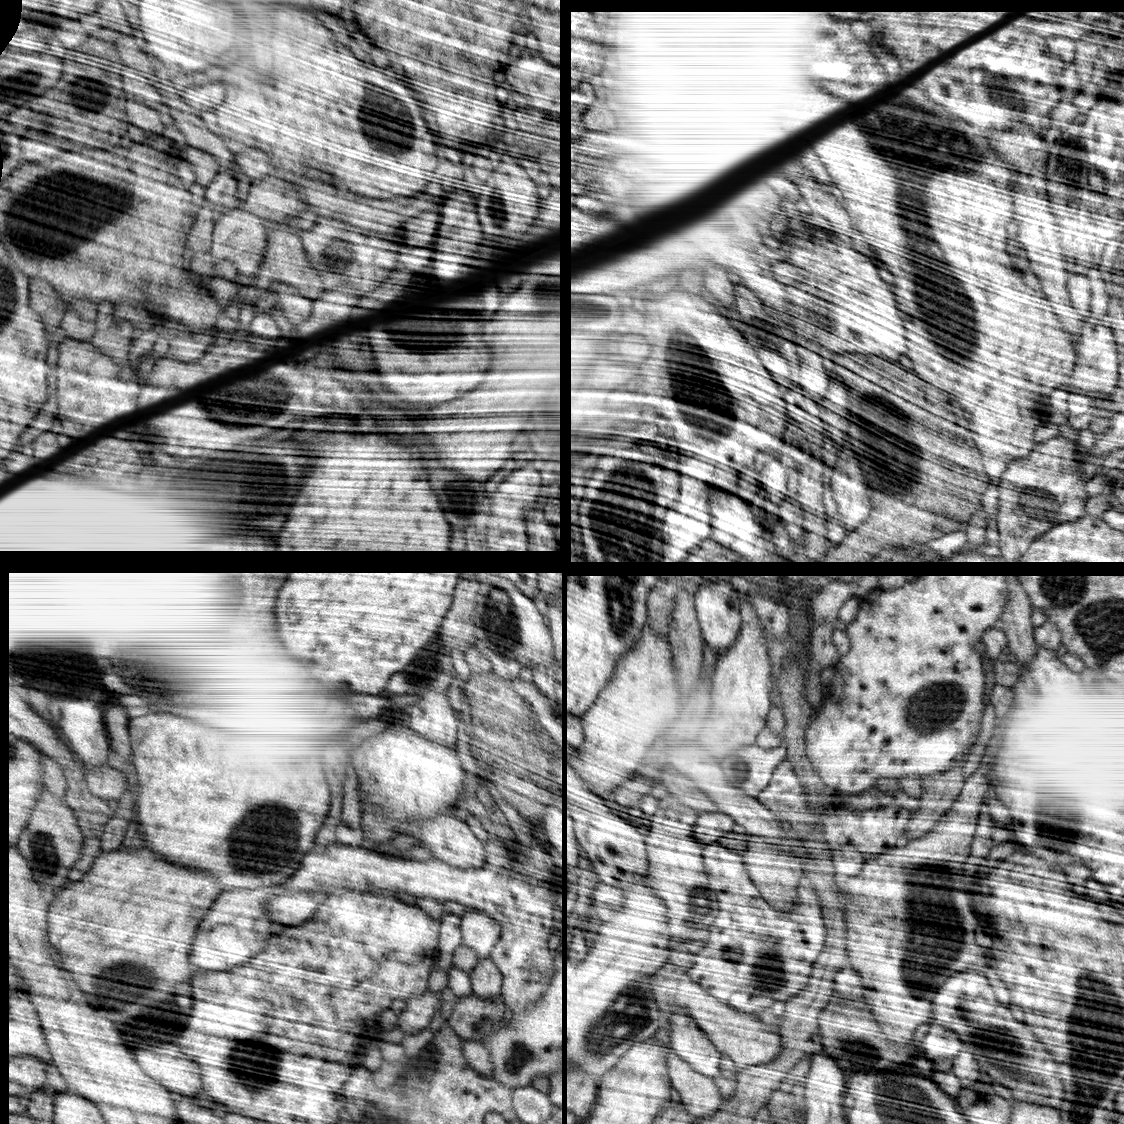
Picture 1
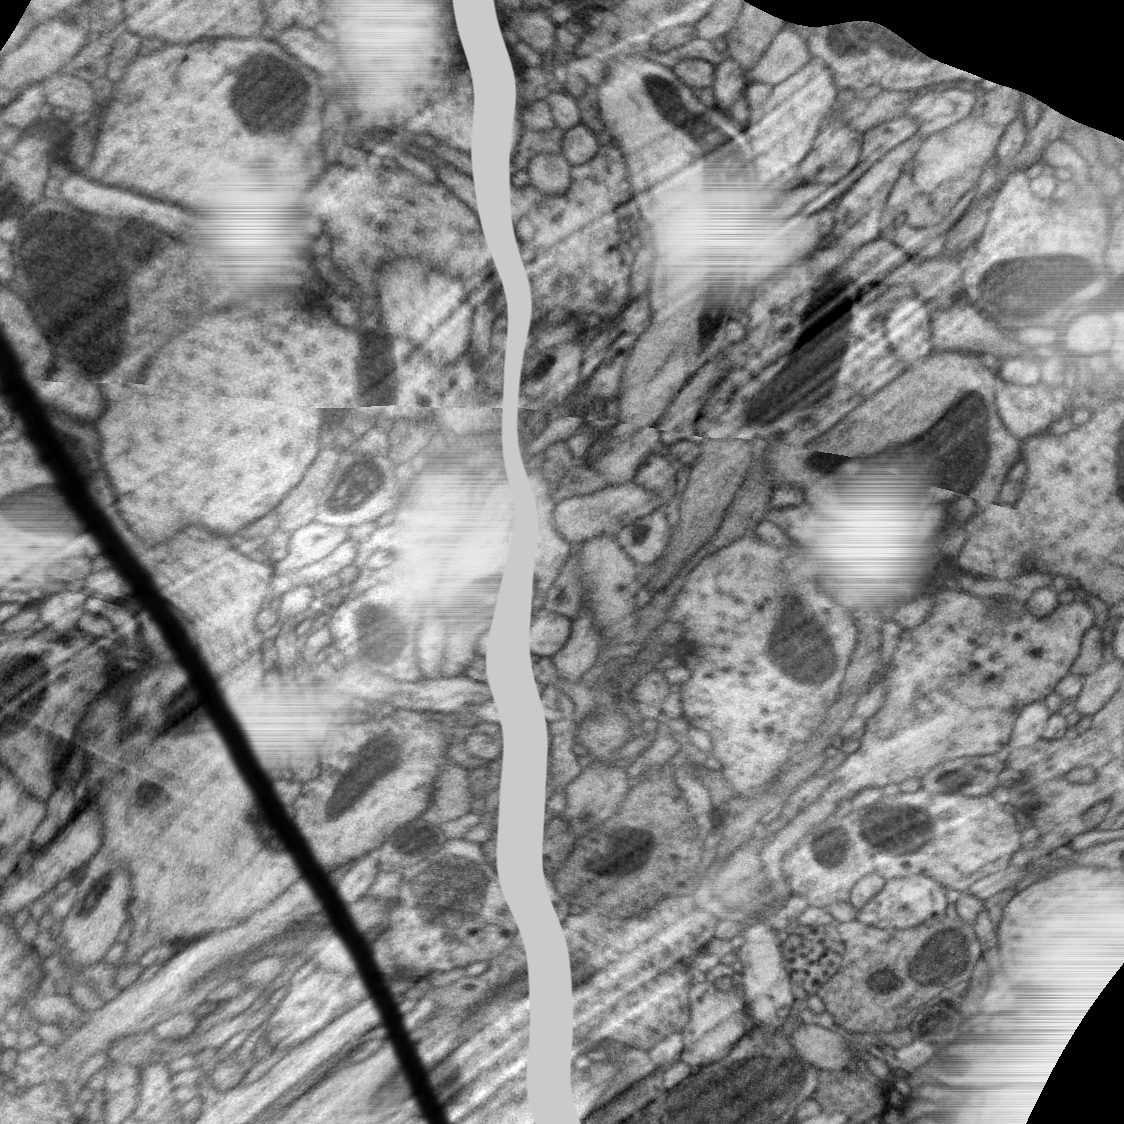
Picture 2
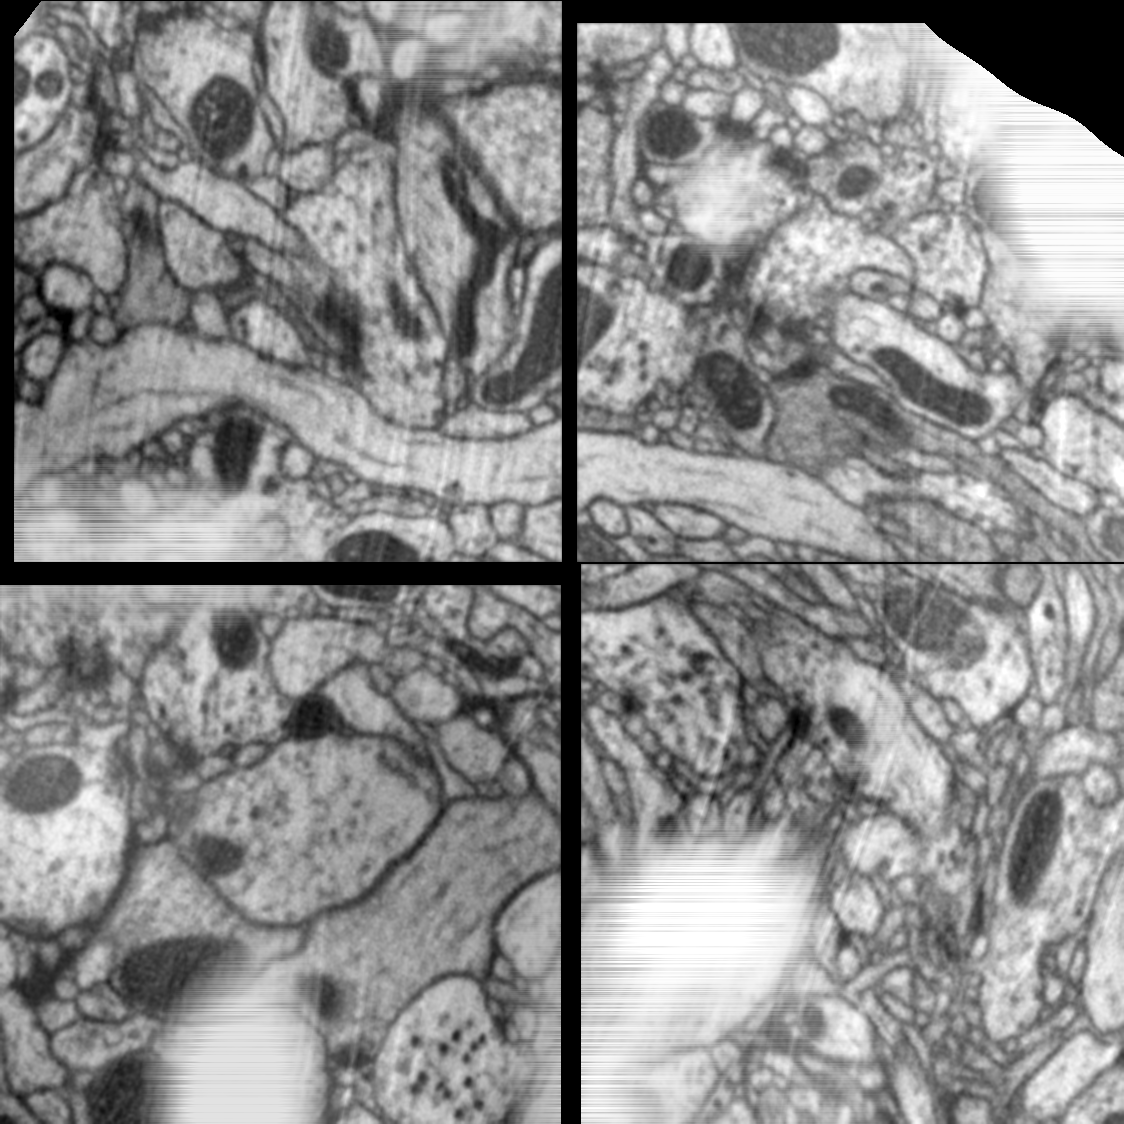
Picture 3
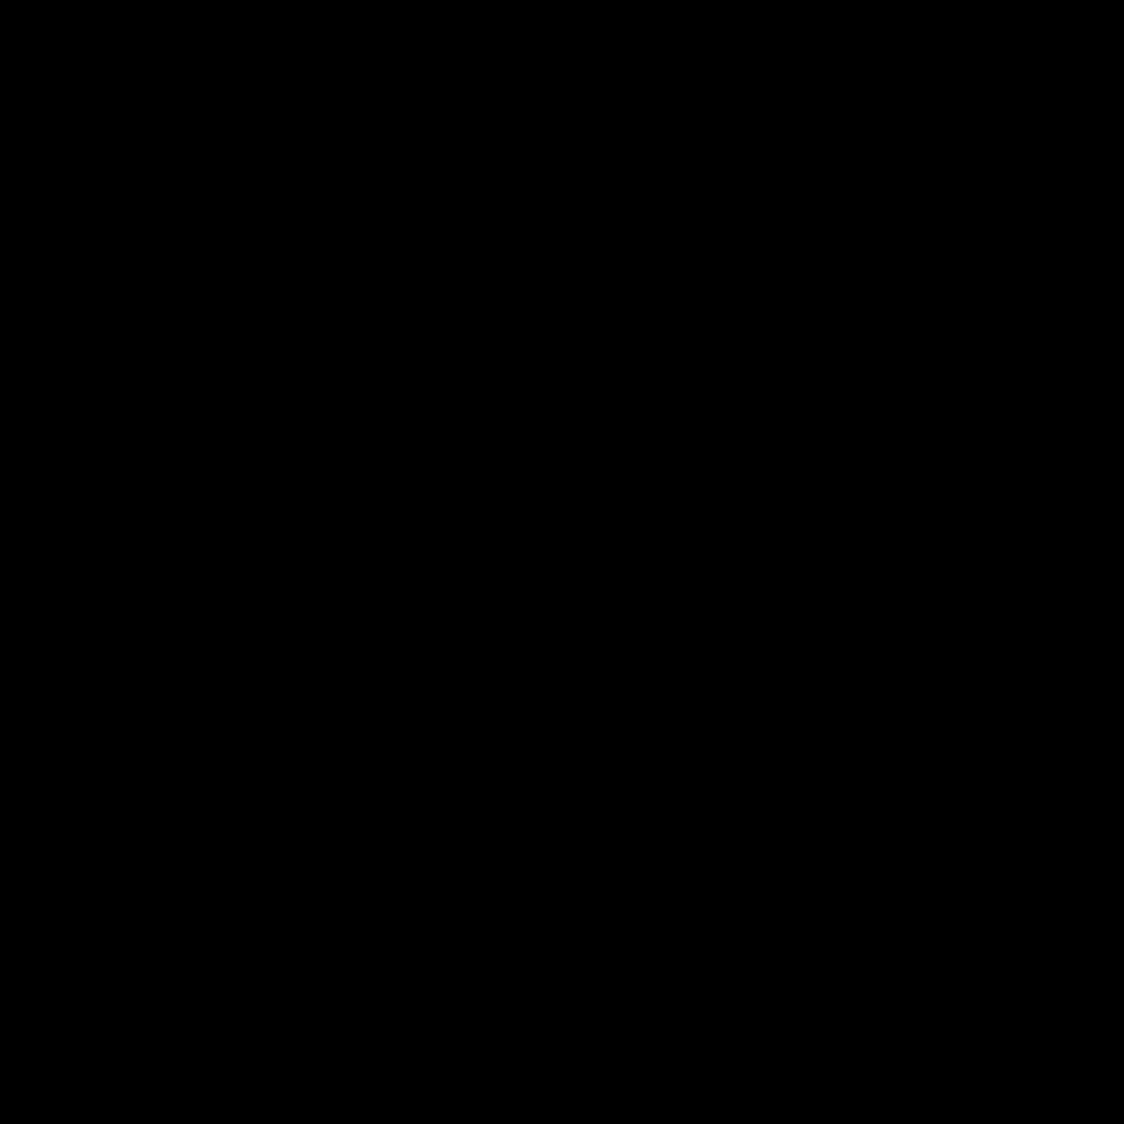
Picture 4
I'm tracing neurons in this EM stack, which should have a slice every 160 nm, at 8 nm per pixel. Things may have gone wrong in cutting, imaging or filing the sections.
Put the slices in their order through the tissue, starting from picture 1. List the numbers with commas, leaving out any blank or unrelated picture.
1, 2, 3

